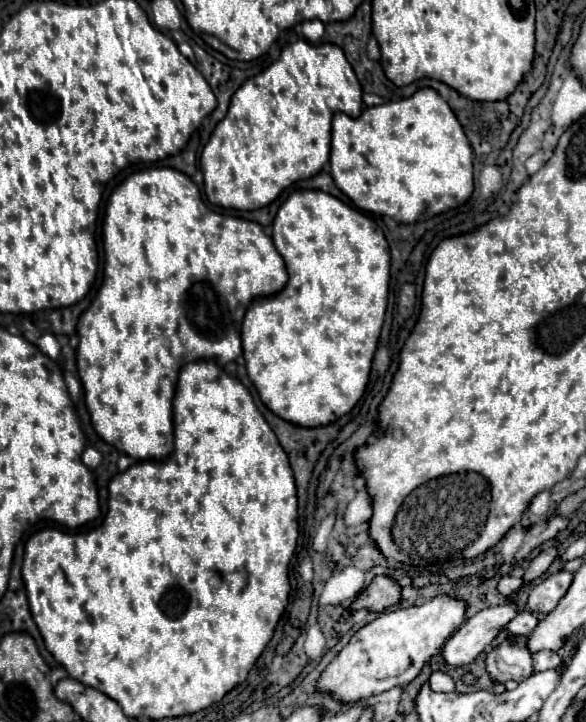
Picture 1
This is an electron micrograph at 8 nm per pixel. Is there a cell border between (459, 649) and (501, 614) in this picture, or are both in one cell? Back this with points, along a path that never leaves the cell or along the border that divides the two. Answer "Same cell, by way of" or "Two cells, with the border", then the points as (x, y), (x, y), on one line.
Same cell, by way of (480, 629)

